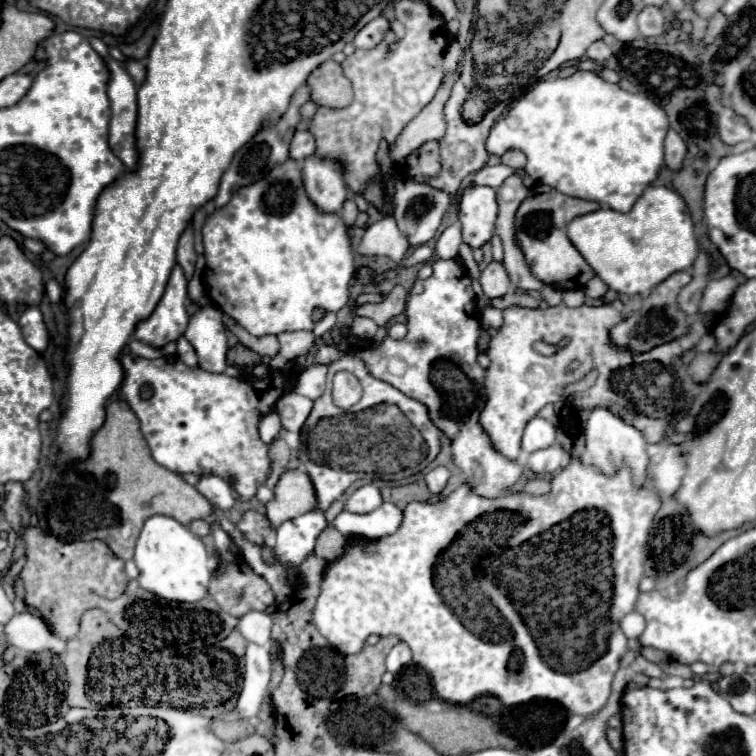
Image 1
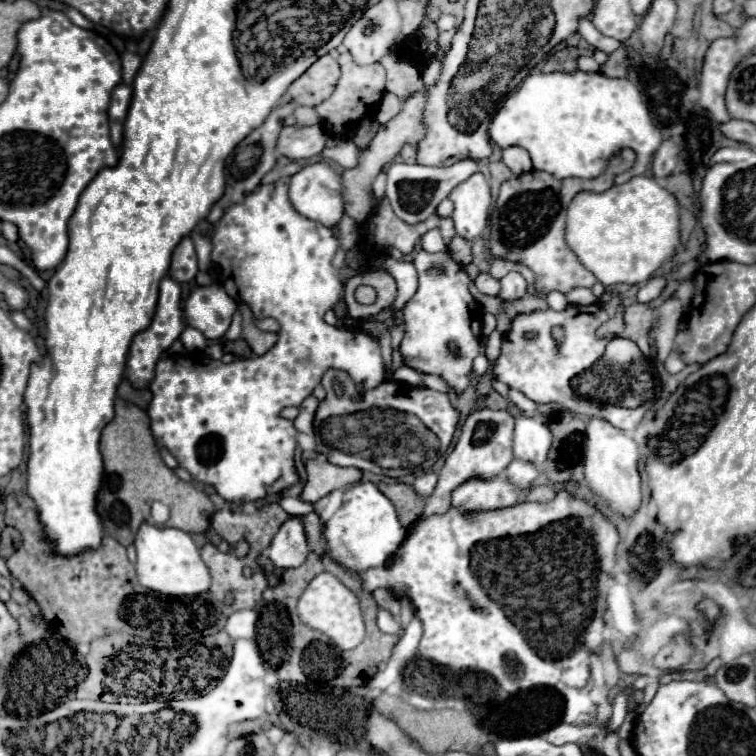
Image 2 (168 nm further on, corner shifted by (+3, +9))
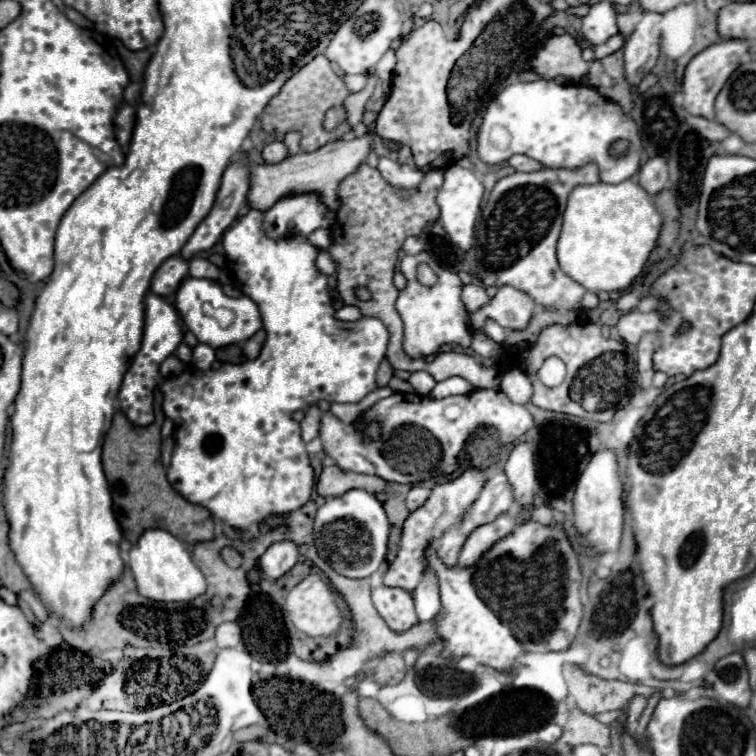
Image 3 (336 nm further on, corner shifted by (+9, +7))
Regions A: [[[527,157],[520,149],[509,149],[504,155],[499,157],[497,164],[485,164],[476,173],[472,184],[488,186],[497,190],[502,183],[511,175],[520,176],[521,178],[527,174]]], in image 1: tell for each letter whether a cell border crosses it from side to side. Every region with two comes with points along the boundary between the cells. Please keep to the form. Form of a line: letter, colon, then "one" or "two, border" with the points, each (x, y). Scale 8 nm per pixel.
A: two, border (499, 163), (507, 164), (516, 169), (525, 168)

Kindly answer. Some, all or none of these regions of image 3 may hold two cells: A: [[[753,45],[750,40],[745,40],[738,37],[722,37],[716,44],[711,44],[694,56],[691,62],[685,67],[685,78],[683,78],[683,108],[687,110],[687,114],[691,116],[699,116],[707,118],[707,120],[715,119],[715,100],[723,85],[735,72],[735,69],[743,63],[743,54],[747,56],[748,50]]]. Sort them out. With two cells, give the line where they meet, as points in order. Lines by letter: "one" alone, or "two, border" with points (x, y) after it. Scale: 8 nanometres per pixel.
A: one

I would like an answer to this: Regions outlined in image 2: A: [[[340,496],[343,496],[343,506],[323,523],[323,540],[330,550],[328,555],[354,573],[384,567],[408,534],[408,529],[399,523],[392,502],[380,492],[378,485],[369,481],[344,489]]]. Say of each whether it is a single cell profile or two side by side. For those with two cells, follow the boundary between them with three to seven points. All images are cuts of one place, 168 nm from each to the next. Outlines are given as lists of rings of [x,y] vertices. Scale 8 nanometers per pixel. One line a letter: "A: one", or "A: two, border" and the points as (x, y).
A: one

